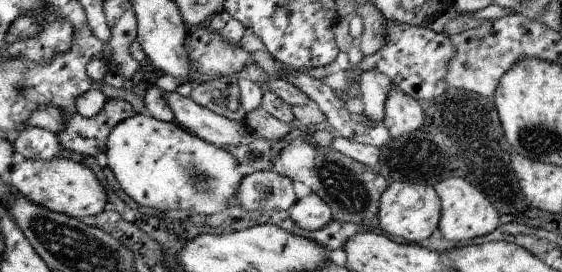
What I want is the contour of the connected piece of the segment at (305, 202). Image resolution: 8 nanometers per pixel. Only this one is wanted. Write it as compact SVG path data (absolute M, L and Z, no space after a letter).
M315 193L298 199L287 213L301 229L309 231L317 231L332 220L331 208Z

